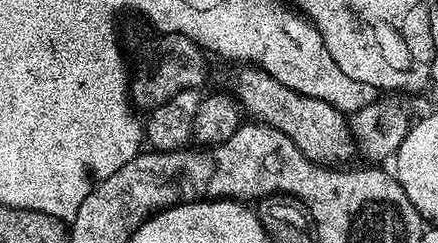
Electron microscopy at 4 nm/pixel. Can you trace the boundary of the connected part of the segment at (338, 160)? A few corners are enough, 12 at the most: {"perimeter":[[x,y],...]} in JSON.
{"perimeter":[[241,65],[231,94],[312,163],[355,155],[346,112]]}

